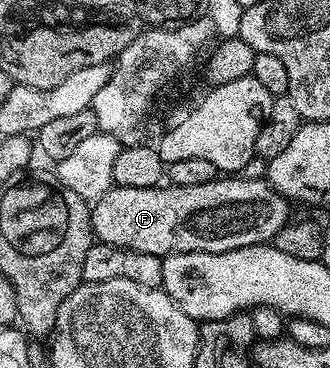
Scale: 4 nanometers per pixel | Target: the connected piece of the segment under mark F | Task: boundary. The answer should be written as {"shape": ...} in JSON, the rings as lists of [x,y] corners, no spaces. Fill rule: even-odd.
{"shape":[[[215,178],[203,185],[188,186],[182,188],[180,185],[171,183],[169,186],[159,186],[156,188],[119,188],[117,186],[109,188],[107,192],[98,200],[93,201],[90,208],[90,227],[93,235],[97,237],[101,243],[111,244],[117,248],[127,248],[128,250],[136,250],[140,254],[152,254],[153,256],[166,257],[176,252],[226,252],[234,251],[244,246],[252,246],[253,244],[265,244],[273,241],[274,235],[291,219],[290,208],[291,201],[285,196],[281,196],[275,188],[270,187],[265,179],[259,180],[238,180],[242,178]]]}

